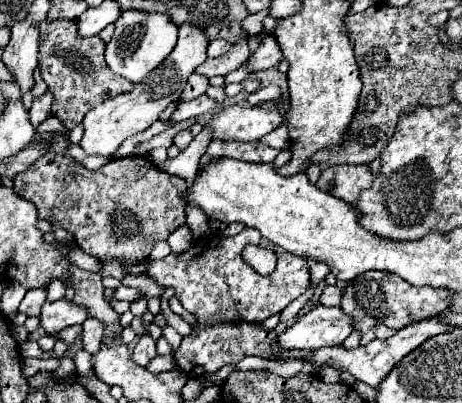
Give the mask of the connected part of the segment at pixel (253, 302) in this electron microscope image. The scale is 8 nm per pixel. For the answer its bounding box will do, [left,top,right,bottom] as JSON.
[147,228,309,324]

